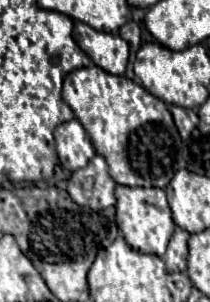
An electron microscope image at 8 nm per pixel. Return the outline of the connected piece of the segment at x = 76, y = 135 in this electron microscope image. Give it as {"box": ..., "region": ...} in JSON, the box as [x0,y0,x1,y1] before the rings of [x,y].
{"box":[54,118,96,170],"region":[[[76,118],[56,126],[54,140],[60,164],[68,170],[84,168],[90,162],[90,158],[96,154],[86,130]]]}

